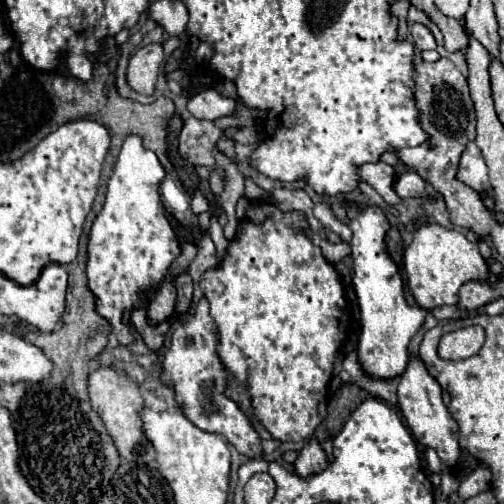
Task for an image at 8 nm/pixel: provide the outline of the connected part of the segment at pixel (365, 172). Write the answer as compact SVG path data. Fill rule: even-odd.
M367 162L359 166L359 176L369 182L385 202L399 202L399 196L393 192L393 188L389 188L389 180L393 180L393 166L385 162Z

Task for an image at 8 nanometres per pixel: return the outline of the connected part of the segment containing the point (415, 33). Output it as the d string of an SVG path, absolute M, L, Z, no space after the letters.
M413 24L411 26L411 36L413 36L413 44L419 50L435 50L435 38L423 24Z

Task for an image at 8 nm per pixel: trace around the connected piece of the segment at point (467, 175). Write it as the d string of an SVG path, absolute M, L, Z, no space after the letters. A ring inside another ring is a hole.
M469 142L461 162L459 162L459 172L457 178L461 182L465 182L467 186L475 186L475 190L479 194L485 194L485 190L489 188L489 180L487 180L487 166L483 162L483 154L479 150L479 146L475 142Z

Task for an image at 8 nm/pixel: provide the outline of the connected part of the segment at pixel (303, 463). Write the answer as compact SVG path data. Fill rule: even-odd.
M309 440L295 460L295 474L301 478L321 474L327 468L327 456L315 440Z

